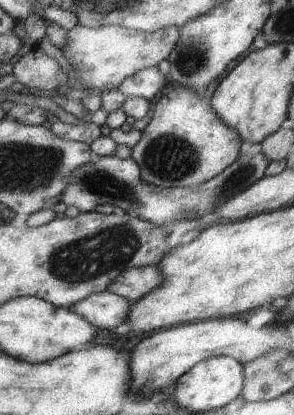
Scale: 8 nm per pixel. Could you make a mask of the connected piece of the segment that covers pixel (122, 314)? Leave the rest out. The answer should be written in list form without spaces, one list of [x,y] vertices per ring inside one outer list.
[[[104,290],[88,295],[86,299],[80,299],[74,305],[70,305],[68,309],[81,315],[98,330],[105,327],[106,329],[114,329],[128,320],[130,303],[131,301],[128,299]]]

